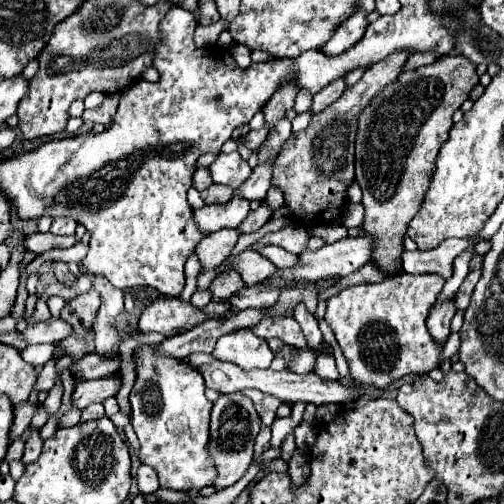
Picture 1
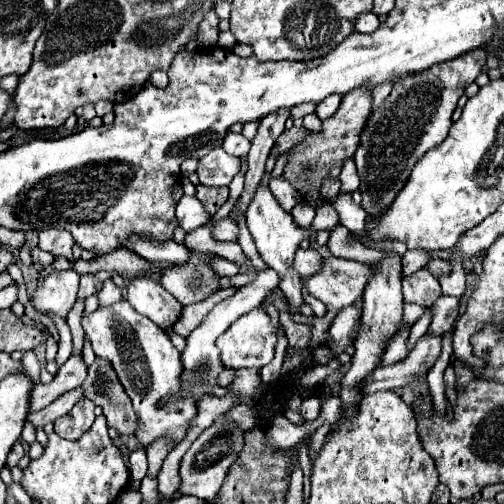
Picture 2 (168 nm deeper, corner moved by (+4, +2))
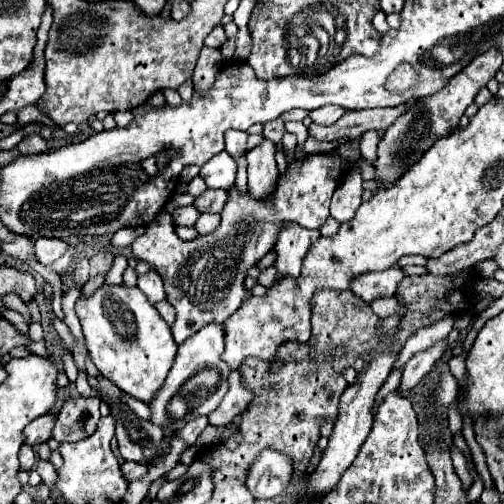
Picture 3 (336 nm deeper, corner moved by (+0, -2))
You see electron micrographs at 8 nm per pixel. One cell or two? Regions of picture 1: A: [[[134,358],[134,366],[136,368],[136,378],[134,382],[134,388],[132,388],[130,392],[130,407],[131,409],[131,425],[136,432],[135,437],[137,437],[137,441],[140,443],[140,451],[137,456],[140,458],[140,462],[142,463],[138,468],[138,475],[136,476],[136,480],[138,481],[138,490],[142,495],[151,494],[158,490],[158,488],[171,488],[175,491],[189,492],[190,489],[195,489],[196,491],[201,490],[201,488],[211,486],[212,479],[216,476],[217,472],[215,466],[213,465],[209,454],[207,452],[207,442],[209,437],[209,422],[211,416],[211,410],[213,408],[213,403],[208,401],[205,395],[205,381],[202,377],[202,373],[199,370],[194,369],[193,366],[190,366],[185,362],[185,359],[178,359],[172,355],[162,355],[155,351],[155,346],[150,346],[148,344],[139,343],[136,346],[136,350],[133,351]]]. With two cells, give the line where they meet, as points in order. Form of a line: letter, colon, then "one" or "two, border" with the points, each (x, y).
A: two, border (142, 464), (149, 465), (156, 472), (161, 486)

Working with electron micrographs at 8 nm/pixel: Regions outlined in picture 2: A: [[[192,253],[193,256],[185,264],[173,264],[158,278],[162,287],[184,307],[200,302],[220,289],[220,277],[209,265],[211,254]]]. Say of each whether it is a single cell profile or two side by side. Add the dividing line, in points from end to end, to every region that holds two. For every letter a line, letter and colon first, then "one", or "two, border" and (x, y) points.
A: one

